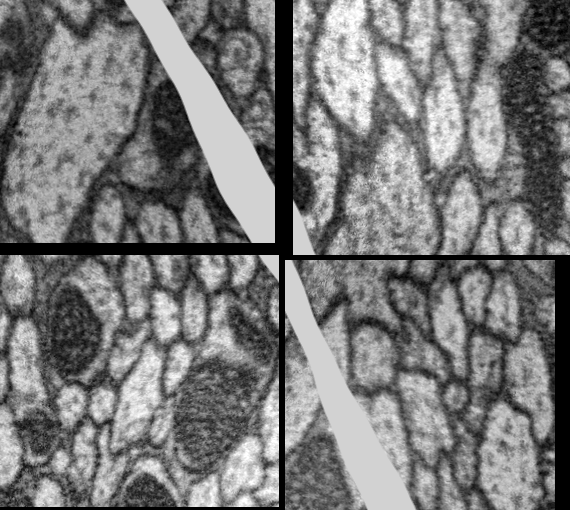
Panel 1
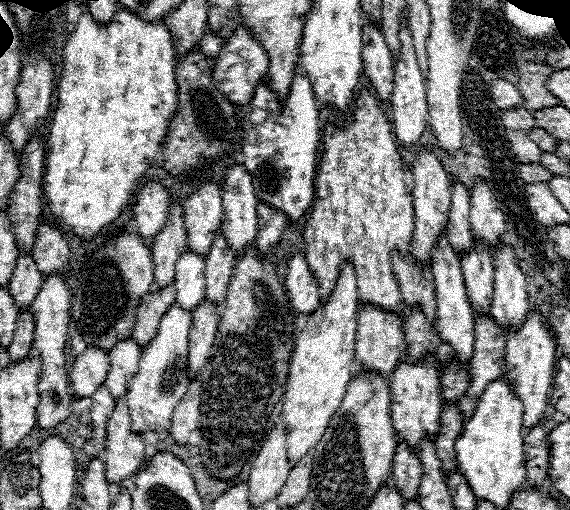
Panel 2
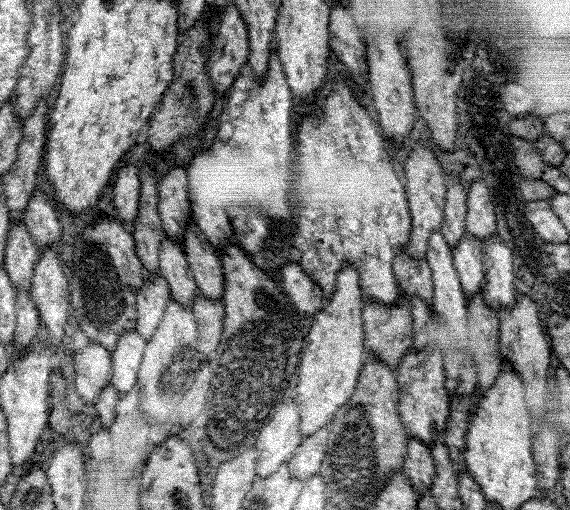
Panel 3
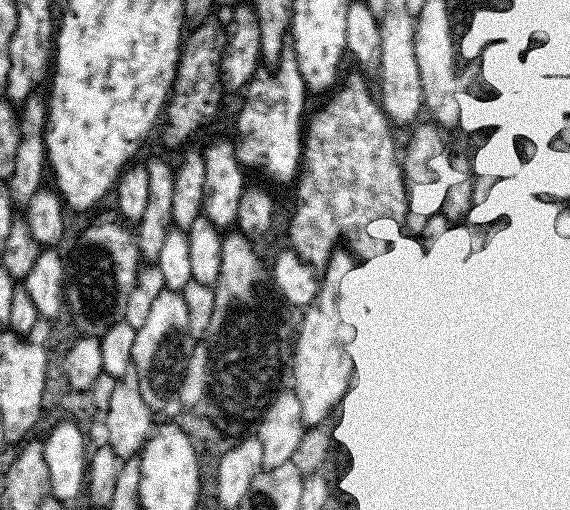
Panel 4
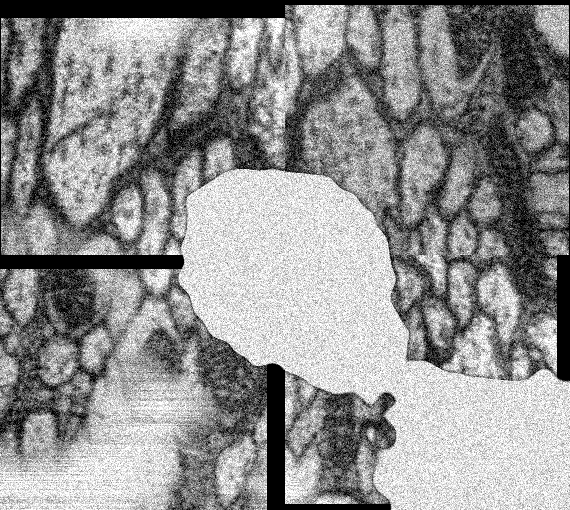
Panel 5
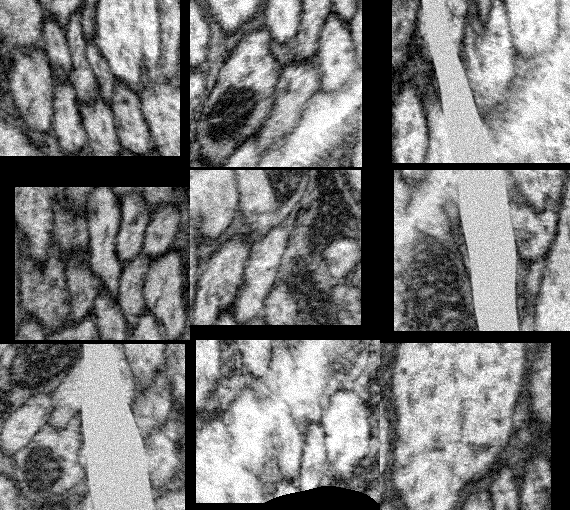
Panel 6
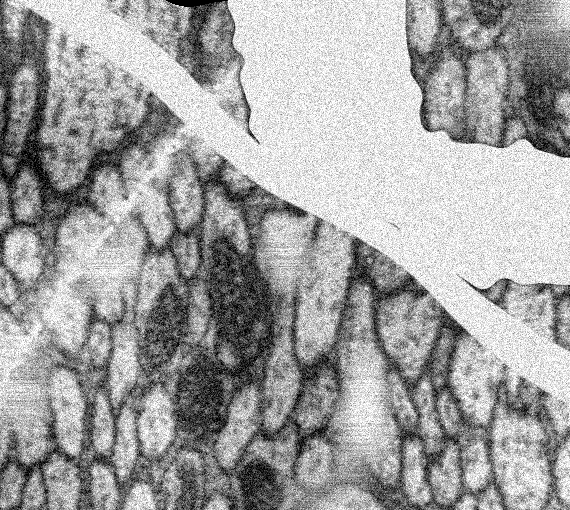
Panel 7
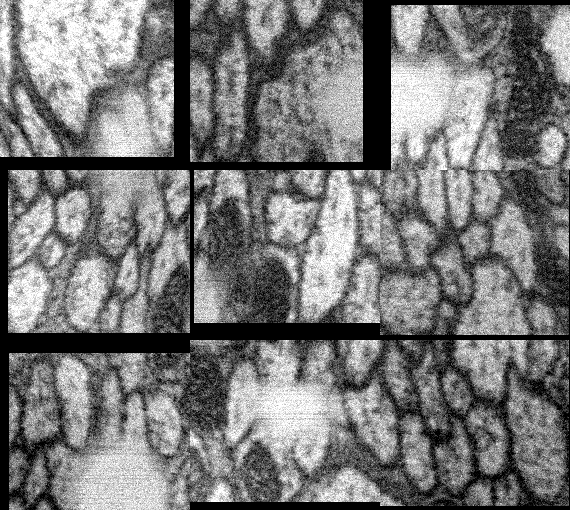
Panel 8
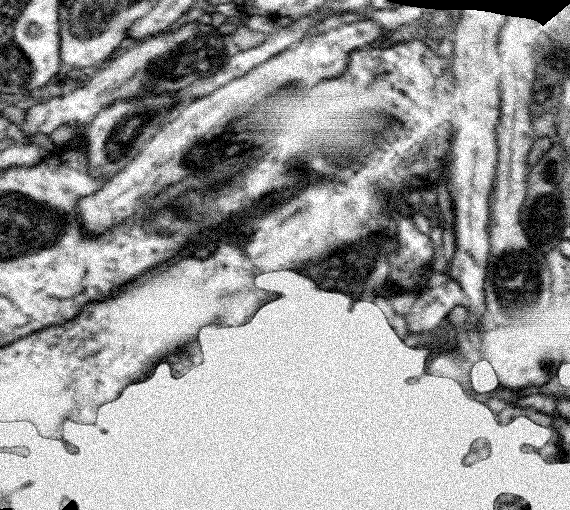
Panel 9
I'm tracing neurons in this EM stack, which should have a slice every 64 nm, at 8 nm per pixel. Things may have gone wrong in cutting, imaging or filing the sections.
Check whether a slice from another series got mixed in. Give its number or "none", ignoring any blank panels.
9

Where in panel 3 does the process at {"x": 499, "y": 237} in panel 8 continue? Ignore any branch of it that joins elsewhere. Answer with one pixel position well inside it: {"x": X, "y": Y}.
{"x": 523, "y": 343}

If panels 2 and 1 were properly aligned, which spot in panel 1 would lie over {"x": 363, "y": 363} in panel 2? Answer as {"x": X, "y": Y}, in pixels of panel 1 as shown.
{"x": 361, "y": 363}

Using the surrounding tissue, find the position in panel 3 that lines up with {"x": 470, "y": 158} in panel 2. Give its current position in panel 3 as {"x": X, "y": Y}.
{"x": 468, "y": 171}

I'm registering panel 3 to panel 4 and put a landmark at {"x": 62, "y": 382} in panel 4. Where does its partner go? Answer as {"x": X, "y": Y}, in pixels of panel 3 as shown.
{"x": 68, "y": 382}

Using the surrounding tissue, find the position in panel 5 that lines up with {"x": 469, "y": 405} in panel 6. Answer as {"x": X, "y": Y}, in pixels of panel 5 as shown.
{"x": 123, "y": 72}

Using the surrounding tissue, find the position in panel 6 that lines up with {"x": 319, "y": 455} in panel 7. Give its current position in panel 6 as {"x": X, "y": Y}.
{"x": 162, "y": 442}

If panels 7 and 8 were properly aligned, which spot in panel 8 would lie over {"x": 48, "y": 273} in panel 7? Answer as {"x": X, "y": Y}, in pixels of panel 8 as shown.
{"x": 88, "y": 245}

